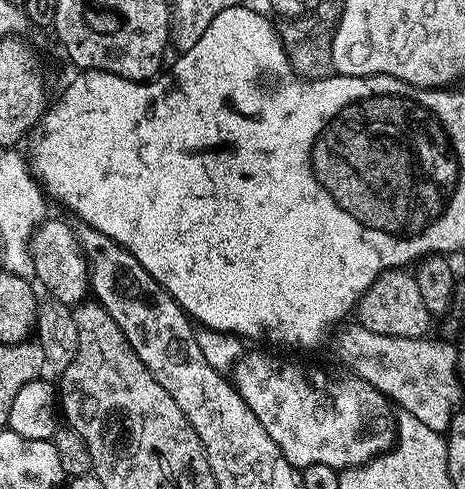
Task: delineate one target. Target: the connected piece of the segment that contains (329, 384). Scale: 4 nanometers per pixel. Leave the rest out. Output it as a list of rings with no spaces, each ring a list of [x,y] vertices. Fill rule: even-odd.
[[[248,350],[233,368],[233,384],[239,390],[239,396],[253,409],[253,417],[265,425],[265,433],[277,441],[281,453],[289,460],[296,469],[304,469],[313,465],[325,465],[334,469],[346,469],[348,467],[358,467],[360,463],[367,463],[374,459],[376,455],[382,455],[384,451],[391,450],[399,439],[399,434],[405,430],[407,423],[415,423],[413,413],[409,413],[405,408],[399,407],[392,399],[382,395],[369,381],[365,381],[361,376],[354,373],[343,373],[347,375],[330,375],[327,371],[322,371],[319,367],[302,367],[299,363],[286,363],[283,359],[274,359],[271,355],[262,355],[259,351]]]

